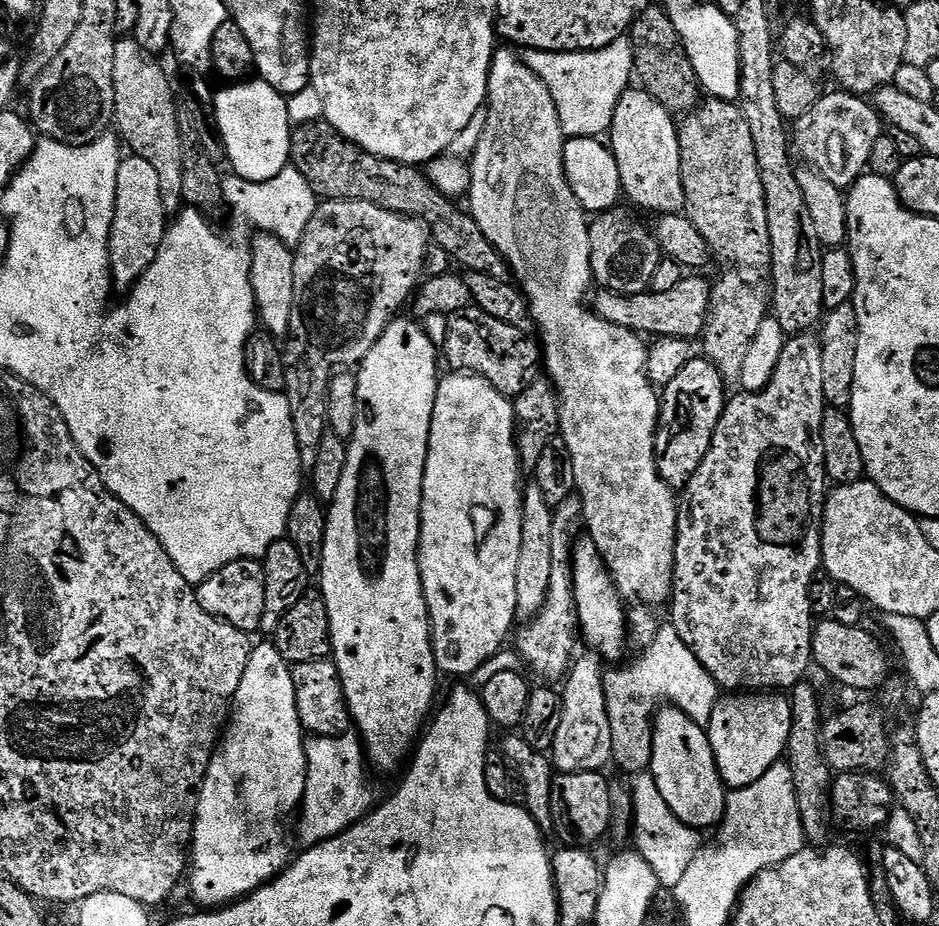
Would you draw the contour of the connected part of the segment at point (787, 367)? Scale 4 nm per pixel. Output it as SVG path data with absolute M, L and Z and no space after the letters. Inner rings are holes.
M805 334L798 336L789 336L784 340L784 349L779 349L776 362L776 369L773 371L773 376L760 391L741 391L741 396L736 396L727 401L724 405L724 412L720 416L718 426L714 430L714 438L710 442L710 450L706 454L706 458L702 458L702 462L698 466L696 473L689 478L686 491L682 496L682 511L680 514L680 522L676 526L676 575L672 585L672 599L670 601L670 609L672 608L672 616L670 623L677 628L677 633L682 642L688 644L692 648L694 654L698 658L698 662L705 667L716 680L721 689L724 690L792 690L795 686L803 681L808 676L808 667L813 667L814 661L812 658L812 634L814 631L814 615L811 610L811 586L818 579L818 573L822 568L820 558L820 530L822 527L821 521L818 519L818 508L812 505L812 495L820 488L820 483L825 483L826 476L824 473L824 458L822 444L822 422L823 414L826 409L826 403L823 394L823 376L822 376L822 352L821 337L816 334Z

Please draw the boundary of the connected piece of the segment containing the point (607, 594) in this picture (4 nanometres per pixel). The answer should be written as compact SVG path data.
M587 538L581 539L574 548L575 568L572 576L572 587L576 589L576 613L580 619L580 630L583 639L593 644L595 651L605 661L616 662L624 652L624 647L629 647L628 622L626 608L623 608L622 597L612 583L607 568L600 565L598 546Z

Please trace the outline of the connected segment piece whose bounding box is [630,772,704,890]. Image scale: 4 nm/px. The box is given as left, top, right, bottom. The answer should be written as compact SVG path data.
M650 772L637 773L633 777L630 787L632 789L632 803L634 805L634 844L640 856L646 858L654 870L663 889L675 890L687 867L700 852L703 845L701 833L688 824L681 822L666 806L665 799L657 790L656 780Z

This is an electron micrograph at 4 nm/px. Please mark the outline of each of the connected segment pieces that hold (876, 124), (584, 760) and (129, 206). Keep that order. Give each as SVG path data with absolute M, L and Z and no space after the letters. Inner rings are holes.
M825 91L808 112L794 120L790 140L795 151L830 183L841 190L855 184L862 174L860 164L867 165L872 158L874 142L885 135L886 124L879 112L867 99L855 96L852 92Z
M581 655L571 665L563 681L562 726L558 726L558 734L554 738L550 753L552 764L561 773L599 772L607 769L607 764L609 766L612 760L611 728L604 697L602 660L599 655L591 655Z
M129 155L121 159L116 183L115 216L108 239L108 260L112 263L112 283L128 288L155 262L166 236L168 213L160 196L158 172L145 158Z

